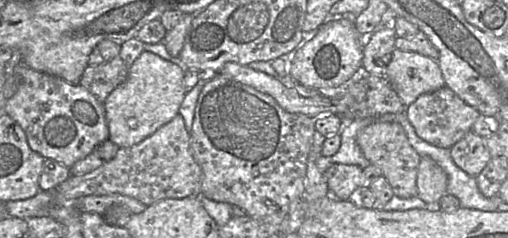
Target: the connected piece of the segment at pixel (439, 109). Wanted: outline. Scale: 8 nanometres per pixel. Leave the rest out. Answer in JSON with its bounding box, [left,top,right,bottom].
[405,86,480,149]

